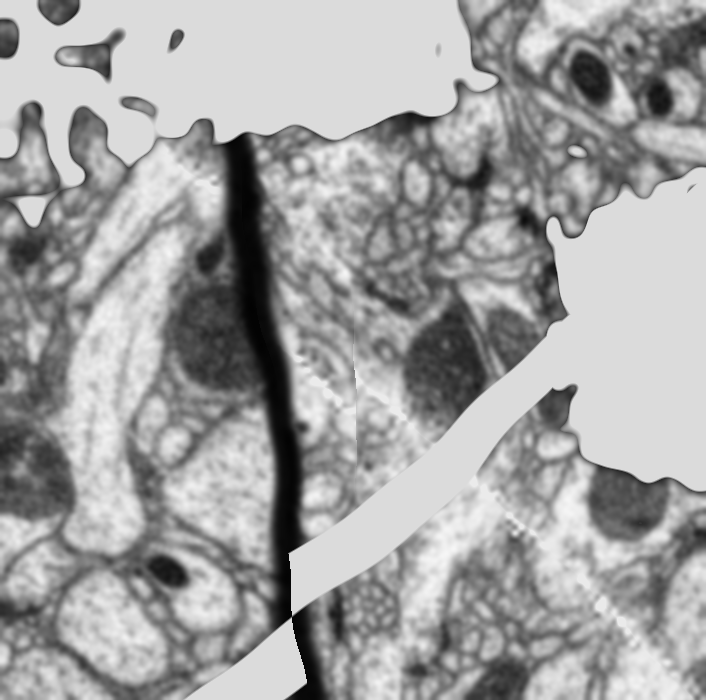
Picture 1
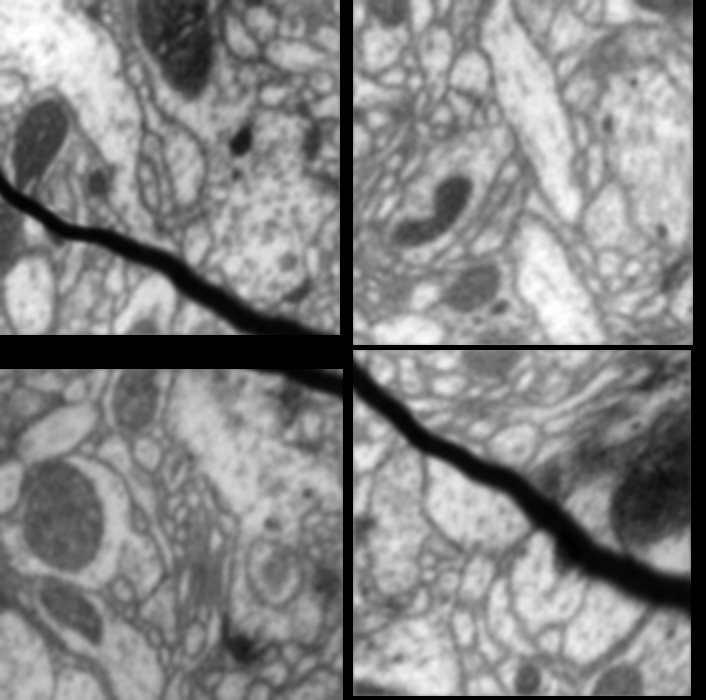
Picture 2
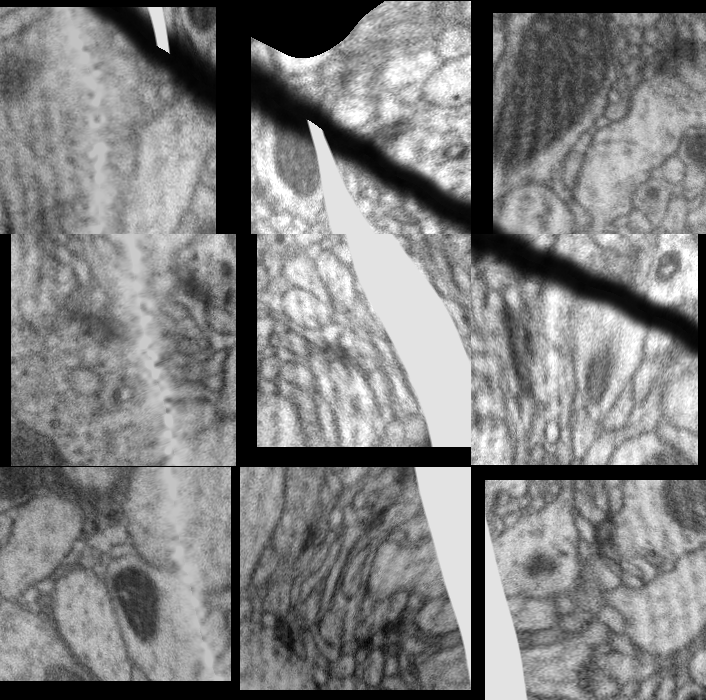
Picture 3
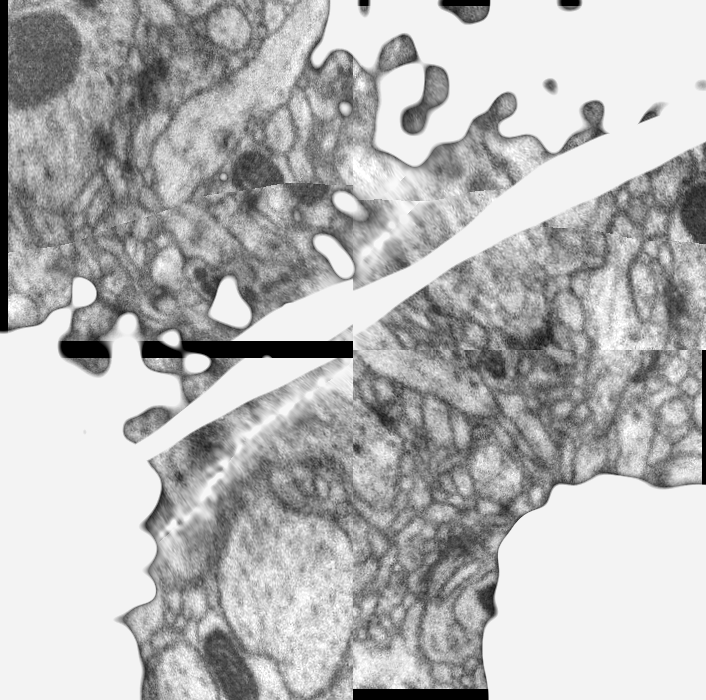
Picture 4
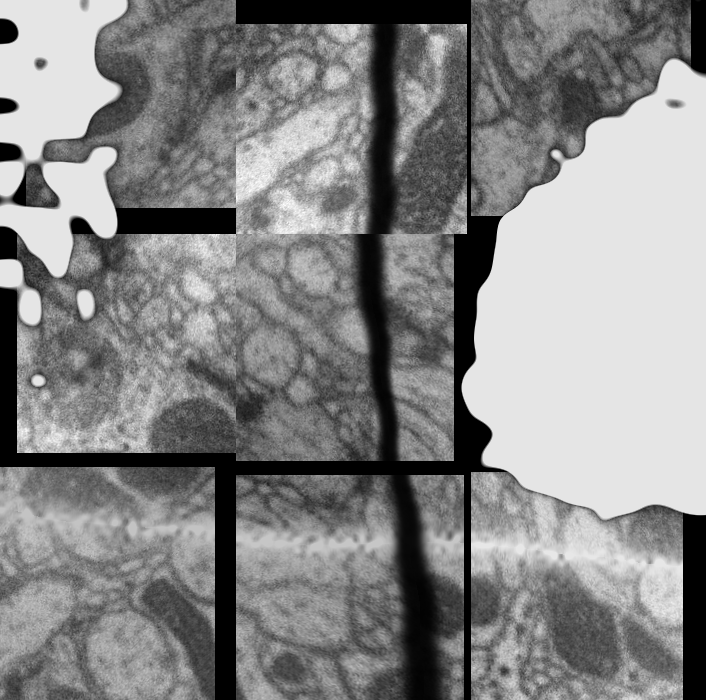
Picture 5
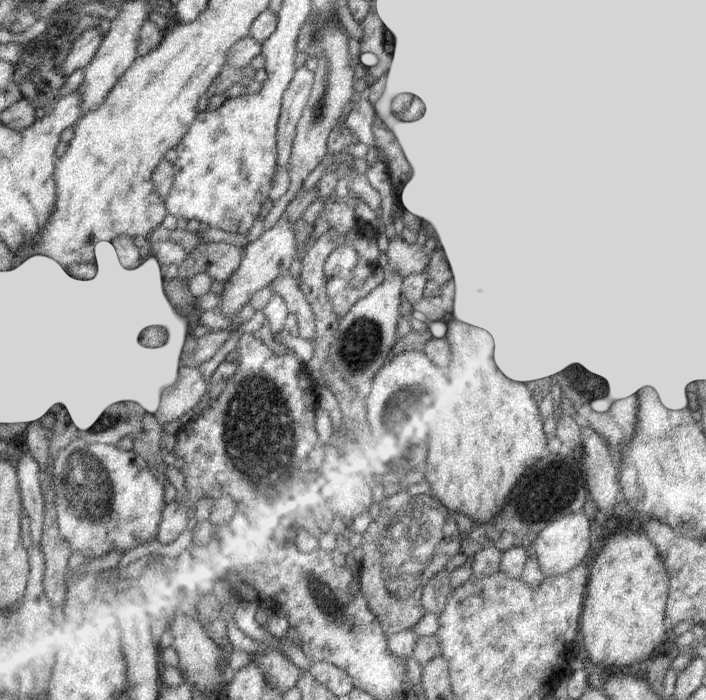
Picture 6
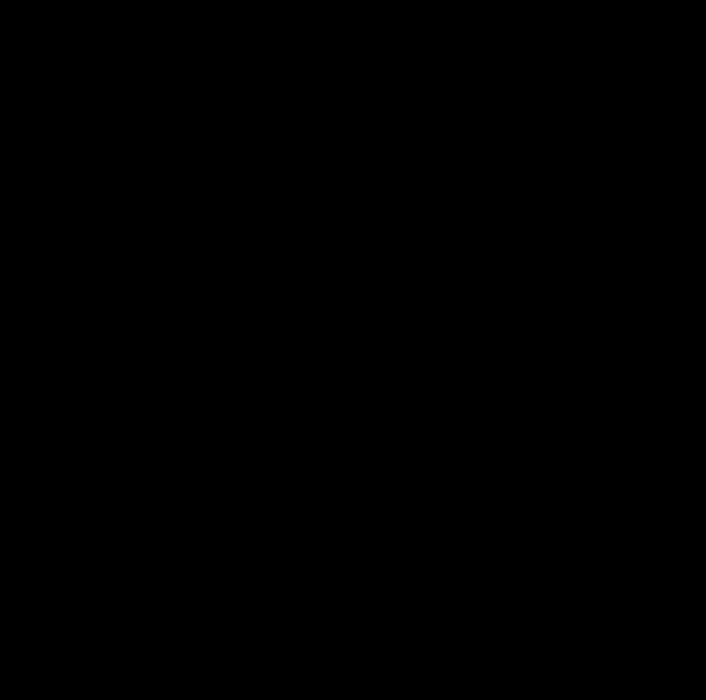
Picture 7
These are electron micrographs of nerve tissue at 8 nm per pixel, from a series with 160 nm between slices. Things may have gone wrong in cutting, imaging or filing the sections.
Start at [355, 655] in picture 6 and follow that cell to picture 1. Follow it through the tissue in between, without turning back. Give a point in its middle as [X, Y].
[435, 412]

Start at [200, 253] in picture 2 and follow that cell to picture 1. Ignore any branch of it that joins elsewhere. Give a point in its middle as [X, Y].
[420, 187]

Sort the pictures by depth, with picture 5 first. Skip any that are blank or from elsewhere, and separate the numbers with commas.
5, 4, 3, 2, 1, 6

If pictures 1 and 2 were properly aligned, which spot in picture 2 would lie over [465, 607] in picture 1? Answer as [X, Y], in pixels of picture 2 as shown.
[224, 586]

